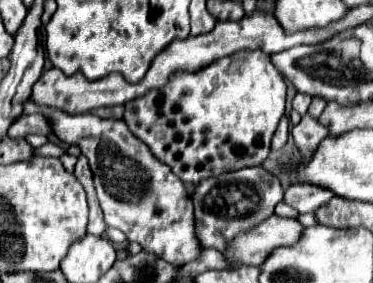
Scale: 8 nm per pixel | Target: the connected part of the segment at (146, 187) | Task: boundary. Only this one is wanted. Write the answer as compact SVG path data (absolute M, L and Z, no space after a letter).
M27 98L23 102L23 114L35 112L41 112L47 118L59 140L79 146L81 154L89 160L107 226L119 228L129 242L139 242L145 252L157 254L177 266L199 256L201 242L195 238L193 206L185 184L167 164L151 154L147 144L131 134L123 120L103 120L93 114L69 114L59 108L39 106L33 98Z

